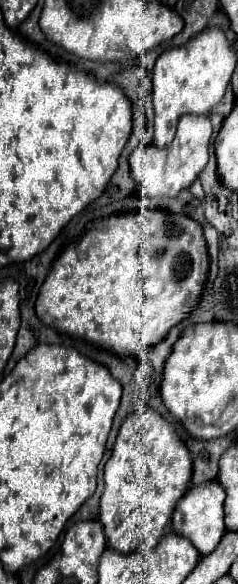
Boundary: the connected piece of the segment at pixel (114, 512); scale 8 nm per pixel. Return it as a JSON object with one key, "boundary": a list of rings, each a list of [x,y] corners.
{"boundary":[[[153,409],[141,411],[141,413],[137,413],[137,415],[129,415],[129,417],[123,421],[121,429],[119,429],[117,441],[115,441],[115,445],[113,445],[113,453],[111,453],[107,465],[105,465],[105,491],[103,491],[101,499],[99,499],[99,523],[103,525],[105,539],[107,539],[107,547],[113,549],[113,551],[117,551],[117,553],[131,553],[131,551],[135,551],[145,539],[149,539],[149,541],[153,543],[153,547],[155,547],[155,545],[159,543],[159,539],[169,531],[171,513],[173,513],[177,501],[179,501],[179,499],[185,495],[185,491],[189,489],[189,481],[191,481],[191,455],[189,455],[189,449],[183,445],[183,441],[177,437],[175,429],[173,429],[157,411],[153,411]]]}

